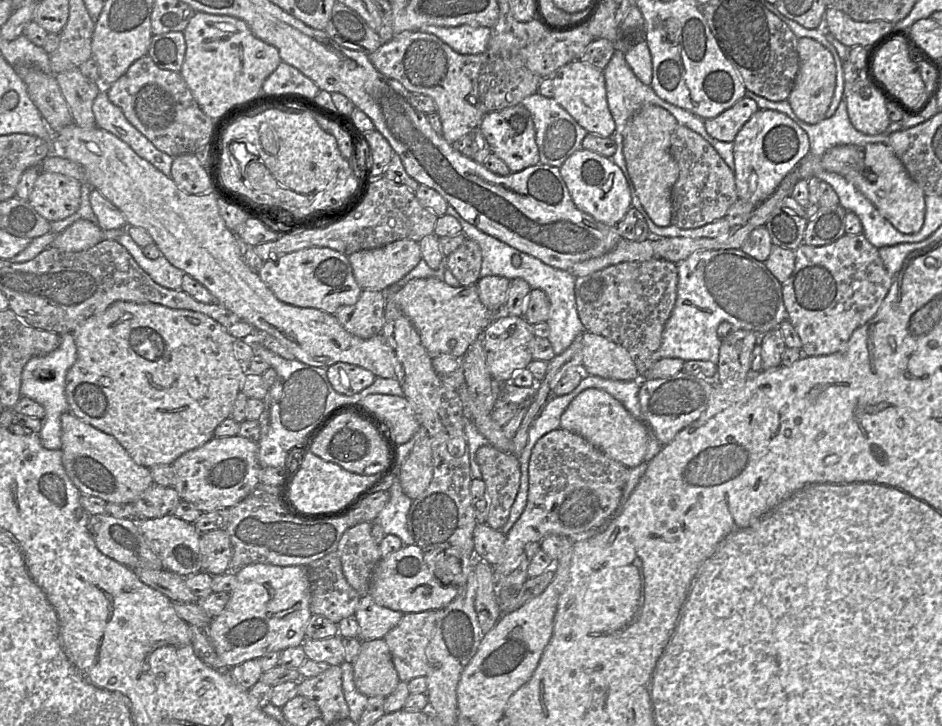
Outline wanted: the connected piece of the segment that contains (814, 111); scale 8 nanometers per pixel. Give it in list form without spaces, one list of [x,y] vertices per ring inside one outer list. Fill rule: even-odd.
[[[811,38],[798,39],[798,54],[799,70],[787,100],[800,120],[815,124],[826,118],[836,87],[836,66],[832,54]]]

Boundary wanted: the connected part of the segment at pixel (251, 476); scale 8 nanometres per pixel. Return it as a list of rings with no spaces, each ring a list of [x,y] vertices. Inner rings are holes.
[[[241,436],[215,438],[181,455],[172,463],[174,489],[182,501],[195,505],[203,513],[232,508],[246,498],[260,482],[258,443]]]

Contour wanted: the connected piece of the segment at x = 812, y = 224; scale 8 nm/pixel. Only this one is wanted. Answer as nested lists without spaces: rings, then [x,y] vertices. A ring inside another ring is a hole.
[[[841,206],[820,207],[817,214],[808,220],[803,243],[809,246],[829,245],[845,234],[845,215]]]

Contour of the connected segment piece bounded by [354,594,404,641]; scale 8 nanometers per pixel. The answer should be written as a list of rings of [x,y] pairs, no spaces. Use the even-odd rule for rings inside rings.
[[[371,595],[360,597],[354,614],[358,625],[358,638],[361,641],[379,639],[393,629],[404,613],[377,604]]]

